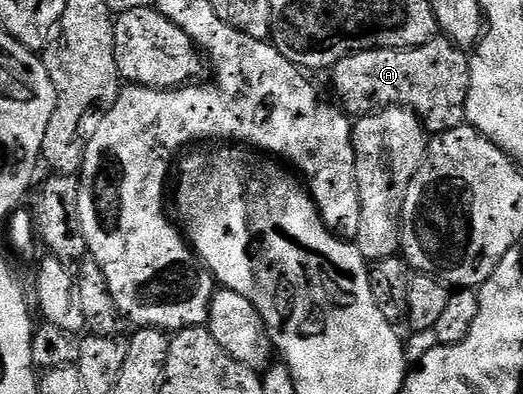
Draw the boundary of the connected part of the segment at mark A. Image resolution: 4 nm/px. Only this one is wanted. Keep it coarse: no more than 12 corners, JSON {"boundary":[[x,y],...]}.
{"boundary":[[446,37],[352,50],[338,102],[410,107],[432,136],[464,126],[471,64]]}

